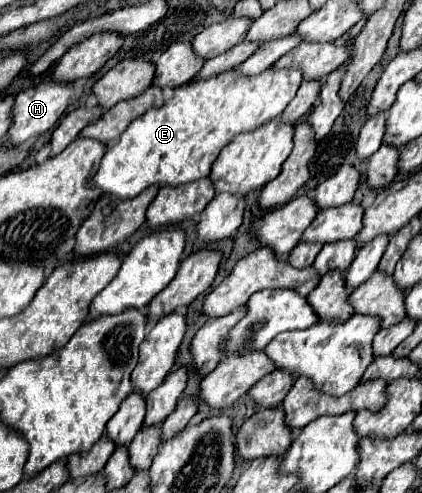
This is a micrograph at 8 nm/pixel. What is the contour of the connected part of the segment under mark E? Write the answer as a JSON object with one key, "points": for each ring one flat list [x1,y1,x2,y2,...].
{"points":[[268,67,258,75,242,75,236,73,236,69,230,69,182,85,174,89,170,101,132,121,120,141,108,147,94,175,94,183,104,193,132,199,150,185,178,187,206,177,222,147,234,135,252,131,278,117,296,95,300,83,300,69]]}

